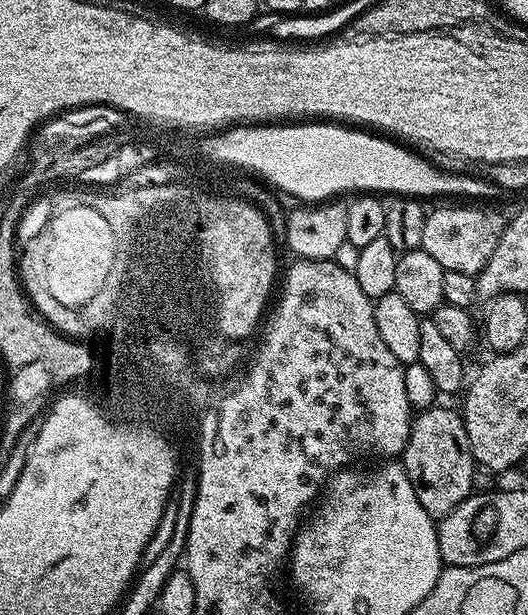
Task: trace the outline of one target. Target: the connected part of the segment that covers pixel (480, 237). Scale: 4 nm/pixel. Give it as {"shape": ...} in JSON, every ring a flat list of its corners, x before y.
{"shape":[[470,204,447,205,444,209,431,209,425,219,425,235,421,235,421,247,443,270,465,271,477,275,489,263,489,255,497,251,497,243,503,234,504,222,498,221,483,209,470,209]]}

